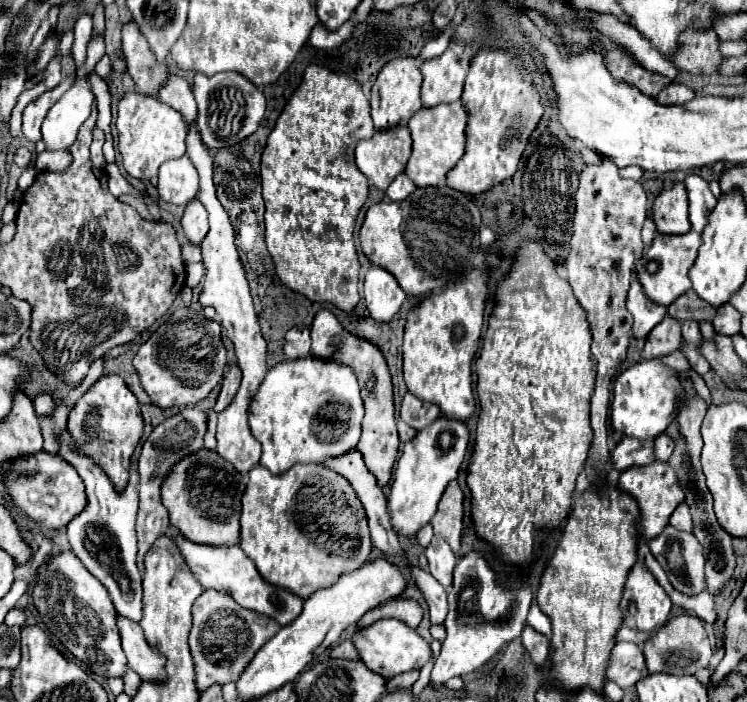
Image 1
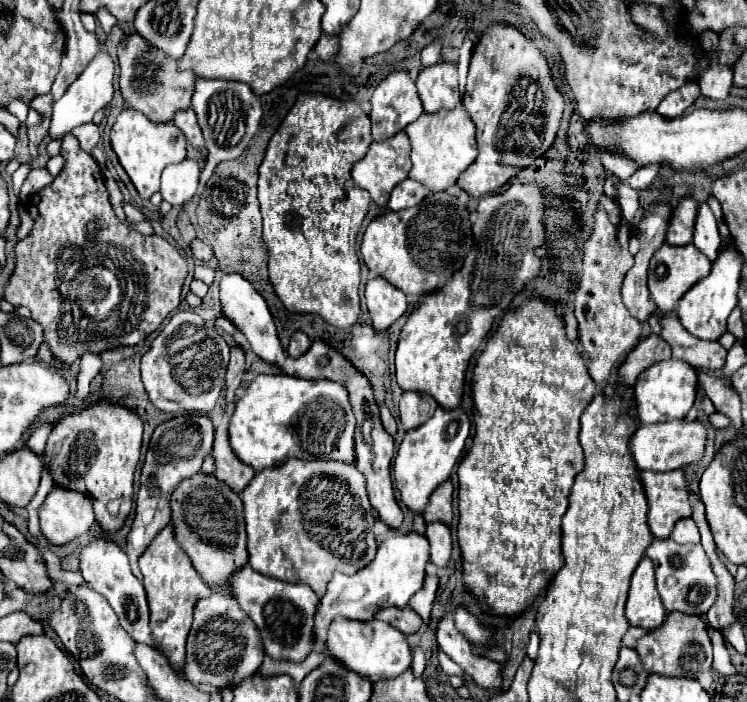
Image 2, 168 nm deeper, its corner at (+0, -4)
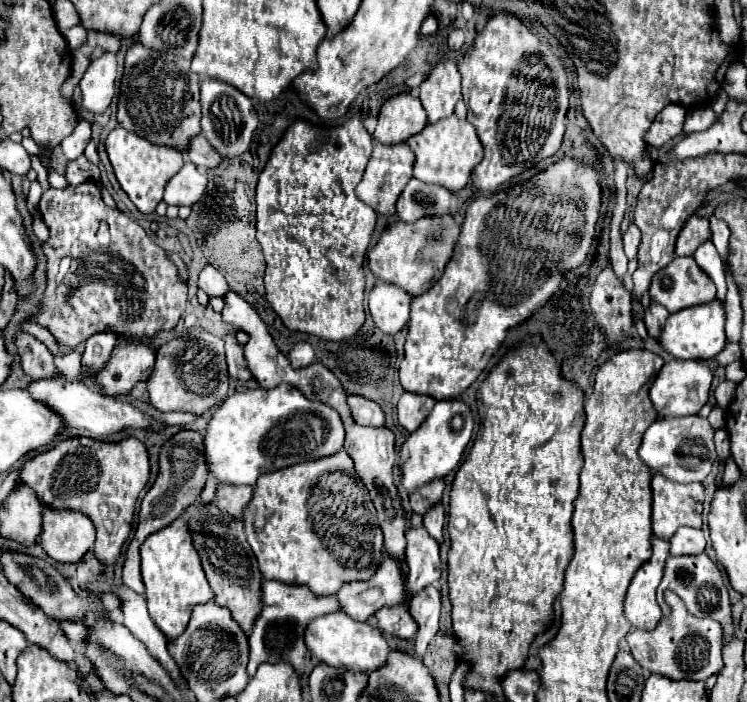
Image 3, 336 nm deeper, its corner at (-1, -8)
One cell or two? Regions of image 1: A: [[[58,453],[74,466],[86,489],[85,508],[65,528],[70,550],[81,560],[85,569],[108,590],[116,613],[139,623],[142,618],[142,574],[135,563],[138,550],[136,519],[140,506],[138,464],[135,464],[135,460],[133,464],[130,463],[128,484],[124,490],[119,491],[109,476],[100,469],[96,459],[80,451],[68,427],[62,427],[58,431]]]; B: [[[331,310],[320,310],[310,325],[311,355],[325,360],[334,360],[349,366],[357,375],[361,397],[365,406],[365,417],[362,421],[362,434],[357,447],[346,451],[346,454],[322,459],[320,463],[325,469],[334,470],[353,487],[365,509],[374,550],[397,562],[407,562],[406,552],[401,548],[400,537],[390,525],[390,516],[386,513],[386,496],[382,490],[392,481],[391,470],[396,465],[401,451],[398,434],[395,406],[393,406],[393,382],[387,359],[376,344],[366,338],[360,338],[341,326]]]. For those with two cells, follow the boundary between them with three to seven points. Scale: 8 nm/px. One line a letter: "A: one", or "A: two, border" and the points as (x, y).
A: one
B: two, border (356, 447), (362, 455), (364, 463), (382, 486)

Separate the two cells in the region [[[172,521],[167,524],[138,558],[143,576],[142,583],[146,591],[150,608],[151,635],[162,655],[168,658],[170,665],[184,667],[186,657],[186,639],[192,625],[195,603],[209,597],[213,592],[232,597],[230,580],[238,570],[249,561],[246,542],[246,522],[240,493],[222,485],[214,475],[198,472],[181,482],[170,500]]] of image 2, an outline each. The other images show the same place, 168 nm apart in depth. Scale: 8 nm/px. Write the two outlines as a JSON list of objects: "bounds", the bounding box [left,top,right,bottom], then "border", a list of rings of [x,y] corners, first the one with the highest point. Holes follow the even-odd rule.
[{"bounds":[170,472,249,597],"border":[[[198,472],[181,482],[170,500],[176,541],[191,563],[214,592],[232,597],[230,580],[249,561],[246,542],[246,522],[240,493],[222,485],[214,475]]]},{"bounds":[138,522,214,667],"border":[[[171,522],[153,537],[149,546],[139,556],[138,565],[150,608],[152,638],[160,653],[168,658],[170,665],[184,667],[186,639],[192,625],[195,603],[209,597],[214,591],[201,579],[191,563],[191,558],[179,546]]]}]

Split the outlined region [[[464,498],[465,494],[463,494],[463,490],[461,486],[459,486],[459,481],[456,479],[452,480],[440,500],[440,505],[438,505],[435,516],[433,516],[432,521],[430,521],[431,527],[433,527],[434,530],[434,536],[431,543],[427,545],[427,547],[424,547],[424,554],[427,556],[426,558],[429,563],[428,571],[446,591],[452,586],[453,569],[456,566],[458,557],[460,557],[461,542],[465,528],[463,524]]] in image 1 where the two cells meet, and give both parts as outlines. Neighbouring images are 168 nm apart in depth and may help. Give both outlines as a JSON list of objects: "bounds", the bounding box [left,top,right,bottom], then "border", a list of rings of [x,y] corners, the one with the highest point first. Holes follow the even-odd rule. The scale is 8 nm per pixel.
[{"bounds":[430,479,465,557],"border":[[[456,479],[452,480],[440,500],[435,516],[430,521],[434,535],[447,542],[456,557],[460,557],[461,542],[465,528],[463,524],[464,498],[465,494],[463,494],[463,490],[459,486],[459,481]]]},{"bounds":[424,535,458,591],"border":[[[434,535],[431,543],[424,547],[424,554],[427,556],[428,571],[433,578],[439,582],[446,591],[452,586],[453,569],[456,566],[458,557],[450,550],[449,544],[442,541],[442,538]]]}]

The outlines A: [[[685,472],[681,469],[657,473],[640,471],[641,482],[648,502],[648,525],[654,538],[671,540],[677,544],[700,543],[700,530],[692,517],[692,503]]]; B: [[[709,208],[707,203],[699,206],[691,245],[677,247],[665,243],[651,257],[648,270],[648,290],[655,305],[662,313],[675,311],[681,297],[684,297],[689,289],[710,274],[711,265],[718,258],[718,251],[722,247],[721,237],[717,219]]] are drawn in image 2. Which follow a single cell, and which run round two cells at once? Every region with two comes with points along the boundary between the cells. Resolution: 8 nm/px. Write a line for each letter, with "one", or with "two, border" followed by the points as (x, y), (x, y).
A: two, border (692, 517), (679, 519), (672, 527), (670, 536)
B: two, border (692, 242), (702, 253), (712, 262)

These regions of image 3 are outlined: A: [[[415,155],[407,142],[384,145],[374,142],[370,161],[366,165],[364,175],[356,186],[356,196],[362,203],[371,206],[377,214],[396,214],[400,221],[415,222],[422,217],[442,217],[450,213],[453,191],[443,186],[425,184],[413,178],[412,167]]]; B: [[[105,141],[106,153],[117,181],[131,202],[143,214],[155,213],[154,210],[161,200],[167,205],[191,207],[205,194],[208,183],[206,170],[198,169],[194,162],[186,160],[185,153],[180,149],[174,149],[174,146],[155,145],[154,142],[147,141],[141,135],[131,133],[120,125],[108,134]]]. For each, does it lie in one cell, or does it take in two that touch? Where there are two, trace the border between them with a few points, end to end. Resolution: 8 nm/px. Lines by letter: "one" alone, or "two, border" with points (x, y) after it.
A: two, border (412, 177), (405, 184), (395, 201), (395, 212)
B: two, border (186, 160), (165, 184), (162, 192), (163, 199)

